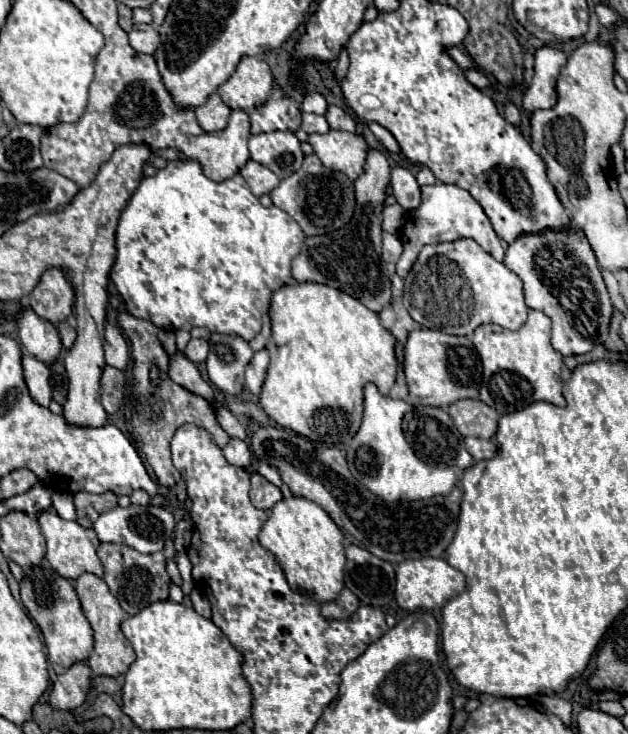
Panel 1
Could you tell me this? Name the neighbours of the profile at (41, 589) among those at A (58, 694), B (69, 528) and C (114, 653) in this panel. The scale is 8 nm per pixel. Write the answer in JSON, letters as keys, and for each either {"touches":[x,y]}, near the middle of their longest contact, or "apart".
{"A":{"touches":[74,663]},"B":{"touches":[57,571]},"C":{"touches":[86,618]}}

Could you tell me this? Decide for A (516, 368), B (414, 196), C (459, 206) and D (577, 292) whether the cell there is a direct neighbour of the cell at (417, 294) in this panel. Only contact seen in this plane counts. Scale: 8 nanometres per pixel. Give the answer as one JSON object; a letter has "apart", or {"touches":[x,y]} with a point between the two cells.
{"A":{"touches":[501,325]},"B":"apart","C":{"touches":[453,241]},"D":{"touches":[521,280]}}

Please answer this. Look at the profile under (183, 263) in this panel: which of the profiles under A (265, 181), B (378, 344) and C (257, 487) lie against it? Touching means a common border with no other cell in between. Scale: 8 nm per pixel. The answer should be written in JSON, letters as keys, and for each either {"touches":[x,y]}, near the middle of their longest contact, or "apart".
{"A":{"touches":[248,185]},"B":{"touches":[277,289]},"C":"apart"}

